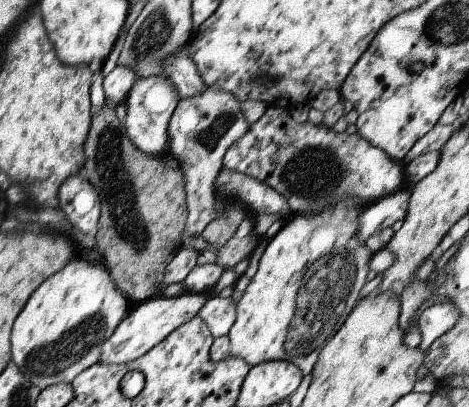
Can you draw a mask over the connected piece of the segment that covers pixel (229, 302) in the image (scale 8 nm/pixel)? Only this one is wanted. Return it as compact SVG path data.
M212 296L197 312L197 315L205 321L213 338L228 335L230 329L236 321L236 304L232 297L222 298Z

